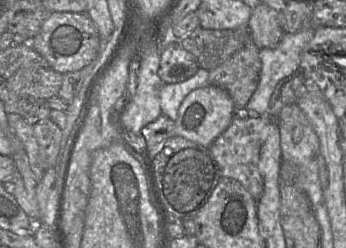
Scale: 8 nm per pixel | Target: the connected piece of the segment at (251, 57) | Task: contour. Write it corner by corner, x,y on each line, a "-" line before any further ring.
253,41
209,72
210,85
225,89
236,107
244,107
258,87
261,72
260,49

